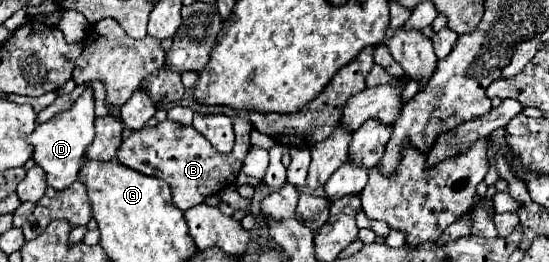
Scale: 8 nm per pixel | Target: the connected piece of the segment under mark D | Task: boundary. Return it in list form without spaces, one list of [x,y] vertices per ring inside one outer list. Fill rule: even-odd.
[[[86,89],[84,95],[74,103],[72,109],[52,117],[46,123],[40,123],[36,127],[36,131],[30,135],[30,145],[34,147],[32,159],[38,167],[44,169],[46,183],[50,187],[54,187],[56,191],[70,187],[78,179],[78,171],[80,171],[80,163],[84,159],[84,151],[94,139],[94,119],[96,119],[94,97],[92,97],[92,91]]]

